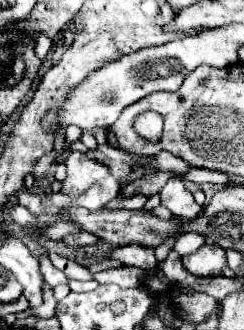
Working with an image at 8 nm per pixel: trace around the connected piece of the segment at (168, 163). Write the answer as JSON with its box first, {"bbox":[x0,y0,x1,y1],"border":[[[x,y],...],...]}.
{"bbox":[149,151,193,177],"border":[[[167,151],[157,153],[153,159],[149,157],[149,165],[157,167],[159,171],[171,171],[171,173],[177,173],[177,175],[181,175],[181,177],[187,175],[187,173],[193,169],[193,165],[189,165],[187,161],[181,161],[179,157],[169,155]]]}

